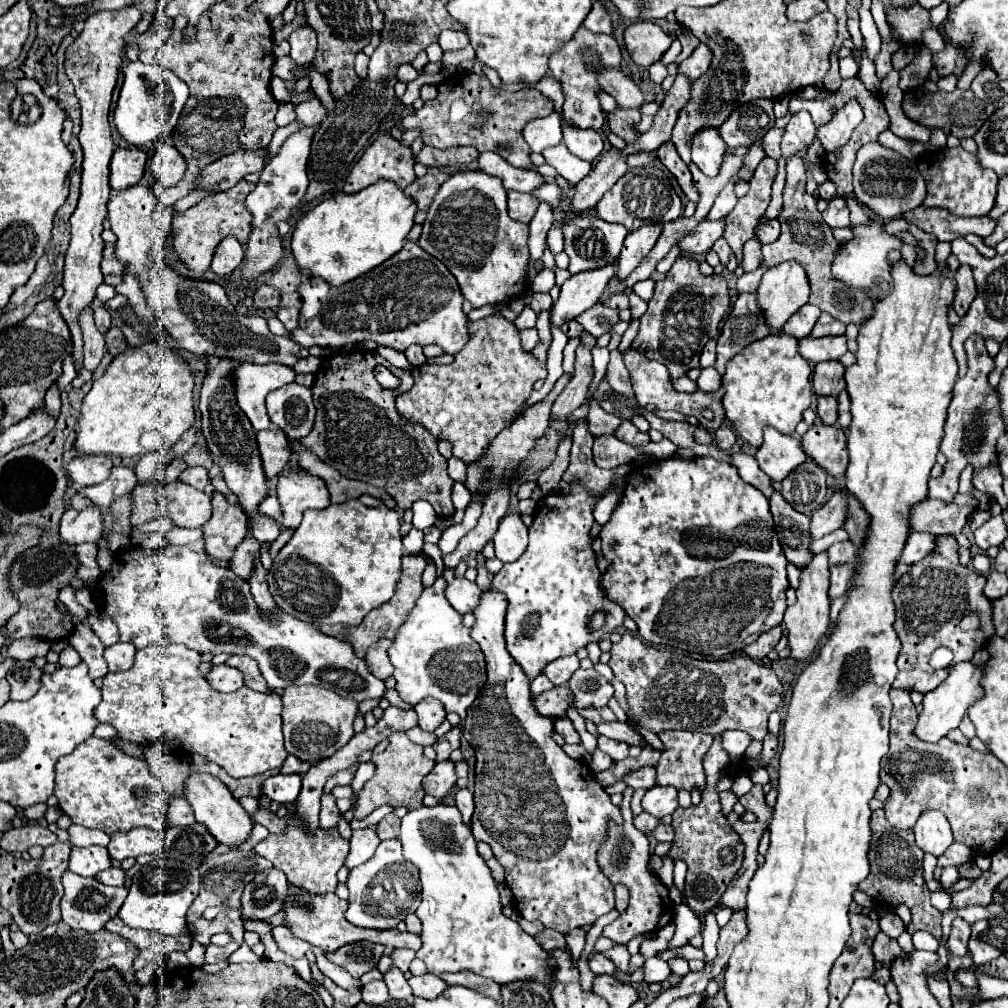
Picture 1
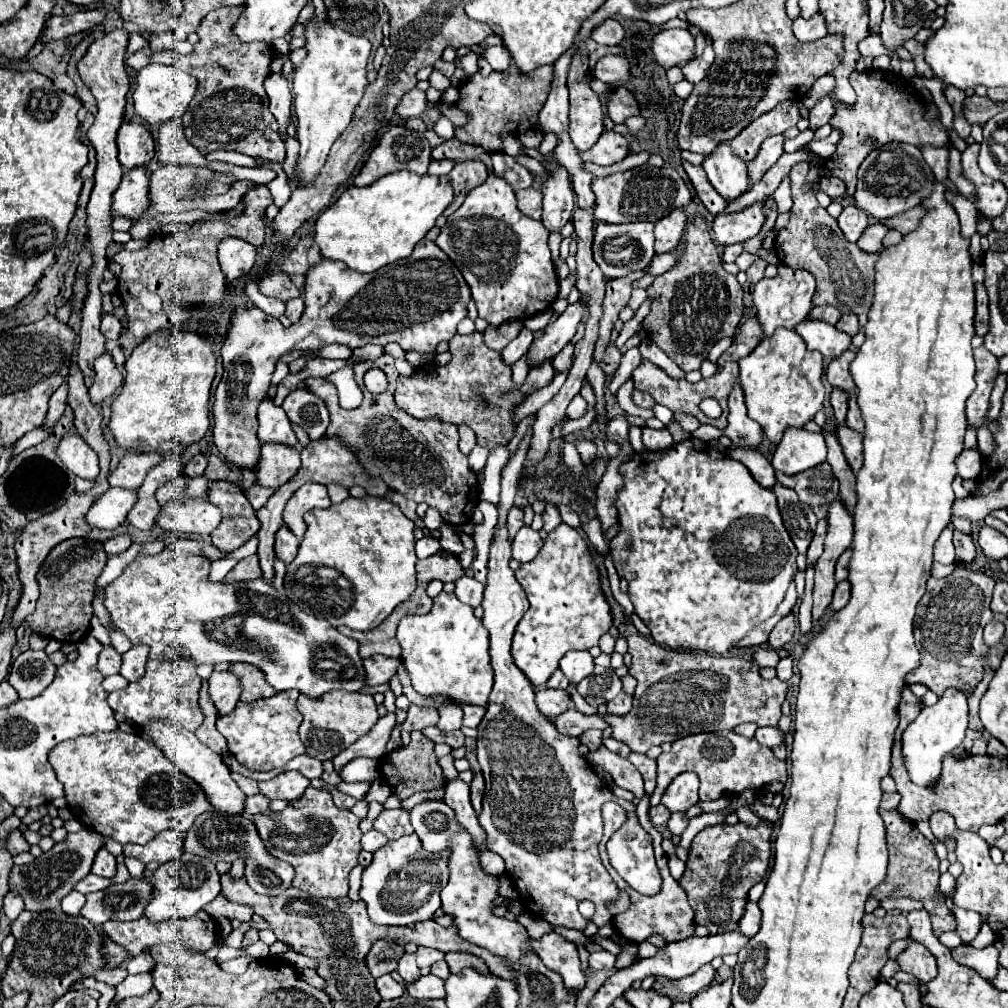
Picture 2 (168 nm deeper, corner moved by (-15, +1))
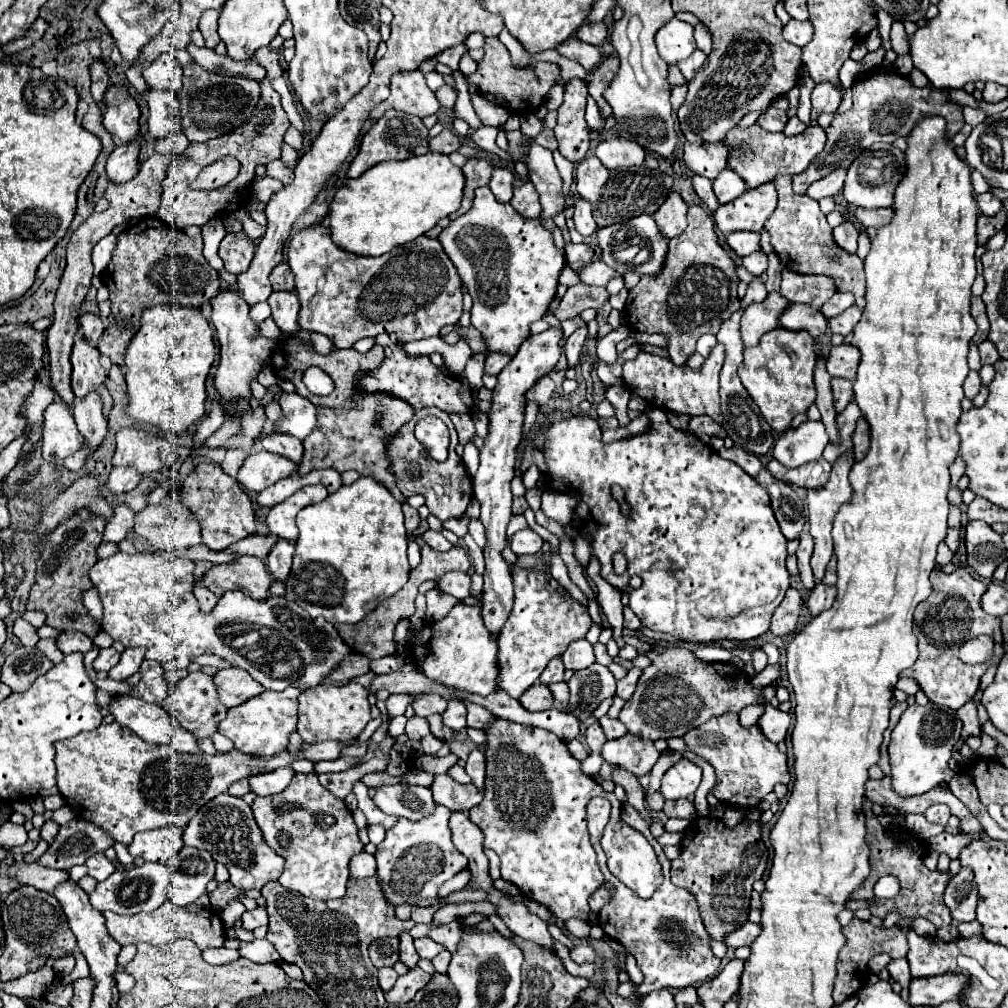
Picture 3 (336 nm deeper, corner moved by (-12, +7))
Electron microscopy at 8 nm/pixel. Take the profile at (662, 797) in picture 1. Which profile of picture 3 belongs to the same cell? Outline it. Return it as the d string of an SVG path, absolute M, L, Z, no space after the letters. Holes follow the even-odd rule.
M683 759L663 775L661 793L665 799L671 801L685 799L691 793L695 793L699 783L701 783L701 769L695 763Z

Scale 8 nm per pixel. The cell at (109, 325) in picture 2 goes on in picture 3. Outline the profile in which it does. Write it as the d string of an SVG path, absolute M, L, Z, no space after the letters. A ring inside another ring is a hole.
M85 313L79 317L79 331L85 335L85 339L91 339L93 343L97 343L105 331L105 323L99 315Z

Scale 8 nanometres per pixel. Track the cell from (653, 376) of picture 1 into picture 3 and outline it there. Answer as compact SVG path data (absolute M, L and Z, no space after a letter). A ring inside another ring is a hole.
M721 343L715 345L711 355L705 359L703 367L693 371L687 365L677 367L667 359L661 359L651 353L639 353L635 359L623 363L623 381L631 393L647 399L659 409L685 413L685 415L709 415L713 421L721 423L719 411L719 371L723 367L725 347Z

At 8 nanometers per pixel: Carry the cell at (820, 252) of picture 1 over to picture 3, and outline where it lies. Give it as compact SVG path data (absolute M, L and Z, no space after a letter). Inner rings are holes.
M777 175L773 179L773 185L779 193L779 203L771 217L767 219L765 229L771 235L771 245L779 255L781 263L795 273L829 275L835 281L839 293L853 293L855 297L863 297L865 295L863 261L857 257L857 253L849 253L835 243L833 229L827 223L825 215L821 213L819 203L807 195L793 193L789 175Z

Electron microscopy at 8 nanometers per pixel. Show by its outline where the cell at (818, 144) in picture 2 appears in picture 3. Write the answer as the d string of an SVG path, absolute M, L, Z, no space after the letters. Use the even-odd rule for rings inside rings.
M757 125L747 127L747 129L733 127L725 137L725 143L731 145L729 167L737 171L749 187L759 187L767 181L773 181L775 175L797 175L805 171L805 167L809 167L813 157L823 151L825 141L827 141L825 129L819 125L807 127L803 133L795 137L785 137L783 133L761 131L761 127Z

